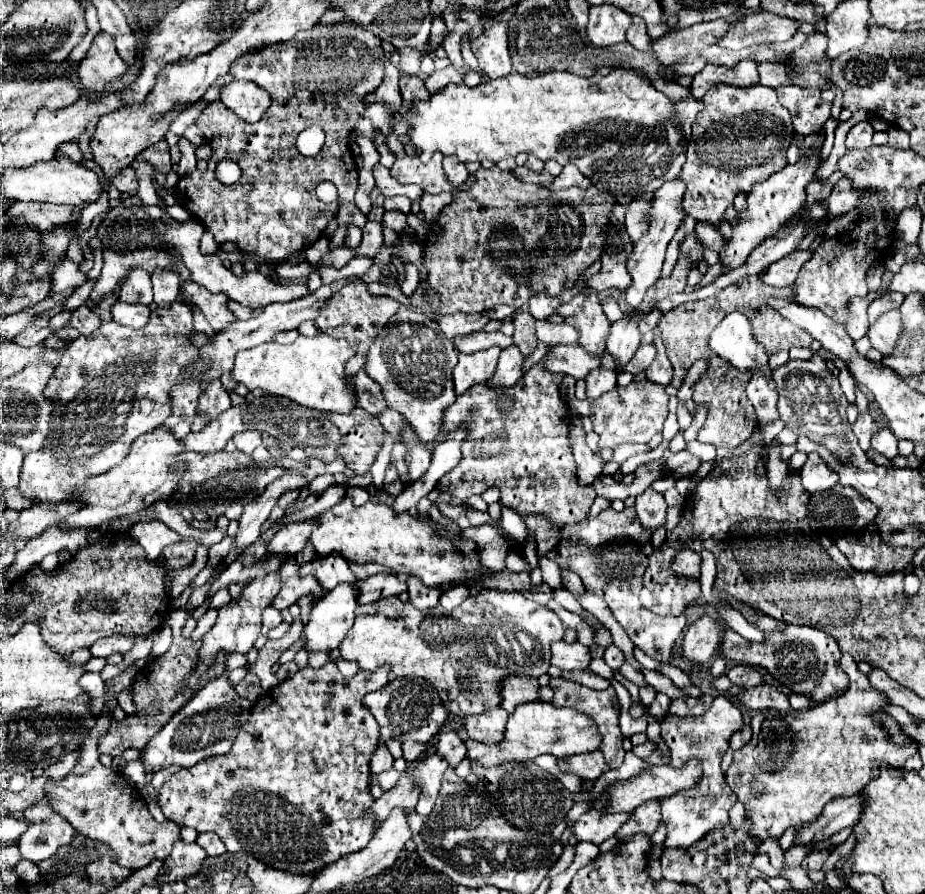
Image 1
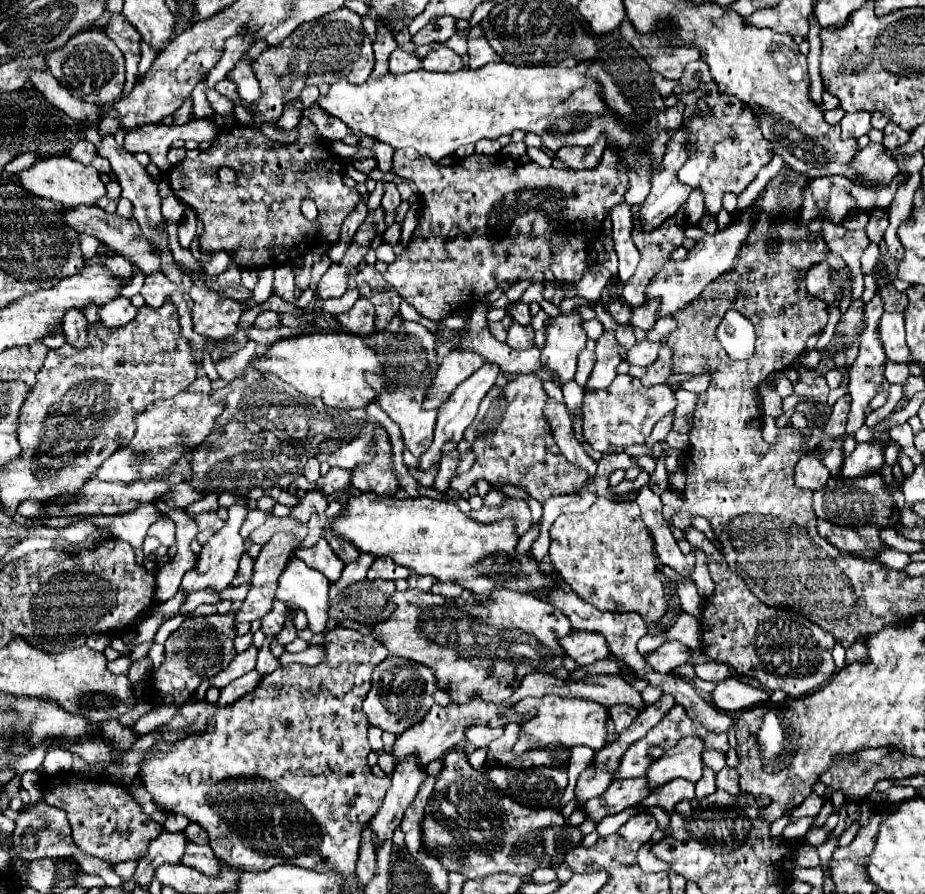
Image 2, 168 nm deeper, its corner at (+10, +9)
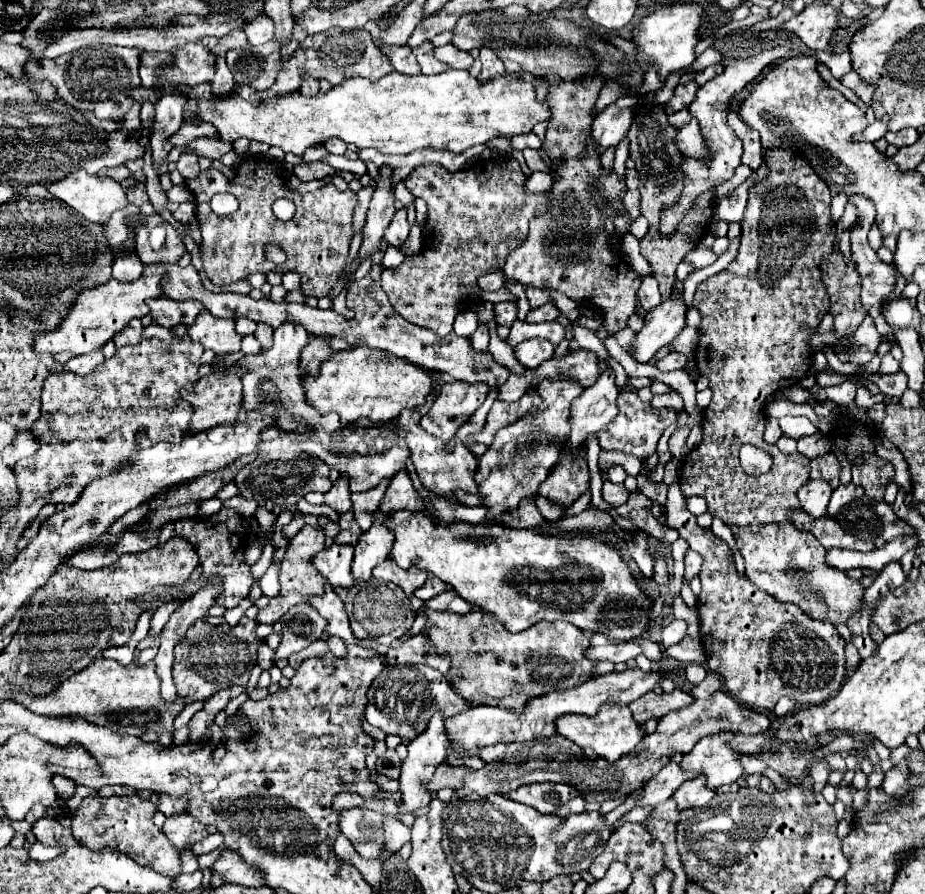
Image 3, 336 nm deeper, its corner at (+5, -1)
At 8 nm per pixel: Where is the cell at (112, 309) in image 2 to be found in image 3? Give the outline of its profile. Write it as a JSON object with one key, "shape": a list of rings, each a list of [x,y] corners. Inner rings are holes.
{"shape":[[[134,318],[114,336],[114,344],[116,344],[116,348],[126,346],[126,344],[138,344],[140,336],[142,336],[142,322],[138,318]]]}

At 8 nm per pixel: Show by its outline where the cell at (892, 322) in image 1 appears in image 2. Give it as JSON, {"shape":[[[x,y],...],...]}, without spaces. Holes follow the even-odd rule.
{"shape":[[[893,312],[893,314],[883,314],[879,322],[879,332],[881,332],[881,342],[887,352],[887,358],[893,362],[909,362],[909,346],[905,342],[905,328],[903,328],[903,314]]]}

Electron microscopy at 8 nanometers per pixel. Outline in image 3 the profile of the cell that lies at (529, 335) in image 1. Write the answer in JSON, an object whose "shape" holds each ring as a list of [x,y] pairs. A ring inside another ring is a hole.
{"shape":[[[534,338],[534,340],[526,340],[526,342],[518,344],[514,348],[514,352],[516,352],[516,360],[522,366],[526,366],[526,368],[538,368],[544,360],[552,358],[554,346],[548,340]]]}

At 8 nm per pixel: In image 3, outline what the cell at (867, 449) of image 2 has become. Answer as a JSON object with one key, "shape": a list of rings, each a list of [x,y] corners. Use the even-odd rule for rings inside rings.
{"shape":[[[850,482],[850,484],[840,484],[840,486],[834,490],[832,498],[830,498],[828,516],[834,518],[844,504],[848,504],[848,502],[854,500],[854,498],[860,498],[862,494],[864,494],[864,488],[862,488],[862,486],[856,486],[856,484],[852,484],[852,482]]]}

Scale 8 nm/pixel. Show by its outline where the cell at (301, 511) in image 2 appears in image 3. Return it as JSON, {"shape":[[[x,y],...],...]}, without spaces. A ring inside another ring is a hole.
{"shape":[[[340,478],[334,482],[334,486],[324,494],[324,502],[336,512],[336,514],[344,514],[352,508],[350,502],[350,490],[348,490],[348,480]]]}

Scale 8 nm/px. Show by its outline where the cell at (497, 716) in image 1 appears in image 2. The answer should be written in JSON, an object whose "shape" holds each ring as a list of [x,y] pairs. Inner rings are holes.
{"shape":[[[473,726],[471,730],[465,732],[465,734],[467,734],[467,740],[477,749],[488,747],[491,742],[502,736],[504,732],[504,728],[492,729],[489,727],[481,727],[482,726]]]}

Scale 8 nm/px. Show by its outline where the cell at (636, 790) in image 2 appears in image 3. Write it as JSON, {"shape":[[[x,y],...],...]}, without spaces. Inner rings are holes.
{"shape":[[[670,760],[660,772],[656,772],[648,782],[644,782],[644,790],[636,800],[636,806],[656,806],[672,798],[672,794],[686,782],[696,778],[698,772],[682,772],[682,768]]]}

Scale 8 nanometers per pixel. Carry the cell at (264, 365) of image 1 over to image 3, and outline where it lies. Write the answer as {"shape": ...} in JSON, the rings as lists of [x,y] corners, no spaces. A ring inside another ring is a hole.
{"shape":[[[366,346],[334,352],[320,364],[318,376],[310,376],[306,372],[300,382],[306,402],[322,416],[336,412],[342,424],[352,424],[360,418],[368,418],[374,424],[394,420],[402,408],[424,404],[426,394],[432,390],[432,378],[424,368],[414,366],[406,358]]]}

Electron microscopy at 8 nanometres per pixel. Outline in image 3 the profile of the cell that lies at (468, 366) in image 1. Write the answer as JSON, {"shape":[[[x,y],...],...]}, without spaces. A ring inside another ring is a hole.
{"shape":[[[462,380],[446,382],[428,410],[422,416],[422,428],[432,436],[448,442],[456,430],[476,412],[476,408],[486,400],[490,386],[488,384],[470,384]]]}

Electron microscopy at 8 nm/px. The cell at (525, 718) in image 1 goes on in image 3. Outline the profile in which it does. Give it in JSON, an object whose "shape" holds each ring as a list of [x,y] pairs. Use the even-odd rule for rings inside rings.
{"shape":[[[606,704],[606,708],[600,708],[596,716],[582,716],[582,714],[562,714],[556,718],[556,732],[580,748],[592,748],[596,756],[616,762],[624,754],[632,752],[634,746],[644,738],[642,726],[638,726],[632,718],[632,712],[628,706],[618,706],[618,704]]]}

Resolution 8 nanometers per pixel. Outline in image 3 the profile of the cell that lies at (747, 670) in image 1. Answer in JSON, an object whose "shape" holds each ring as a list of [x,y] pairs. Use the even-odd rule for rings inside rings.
{"shape":[[[708,674],[704,682],[700,682],[698,686],[692,688],[692,696],[694,696],[694,698],[708,698],[708,696],[712,696],[714,692],[718,692],[720,688],[722,688],[720,678],[714,676],[714,674]]]}

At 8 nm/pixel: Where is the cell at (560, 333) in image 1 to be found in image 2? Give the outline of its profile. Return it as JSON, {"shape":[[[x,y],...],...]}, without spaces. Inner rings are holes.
{"shape":[[[511,302],[509,306],[507,306],[507,314],[515,320],[515,322],[519,322],[519,324],[523,324],[523,326],[527,326],[529,322],[531,322],[531,314],[529,314],[529,306],[527,304],[523,304],[523,302]]]}

